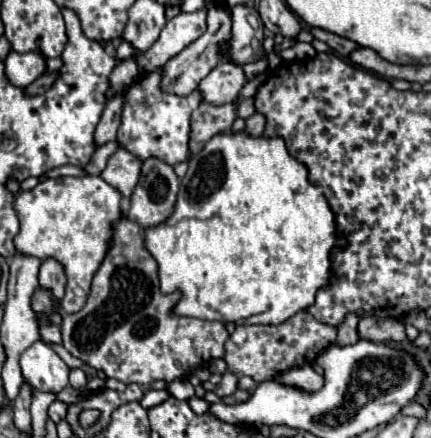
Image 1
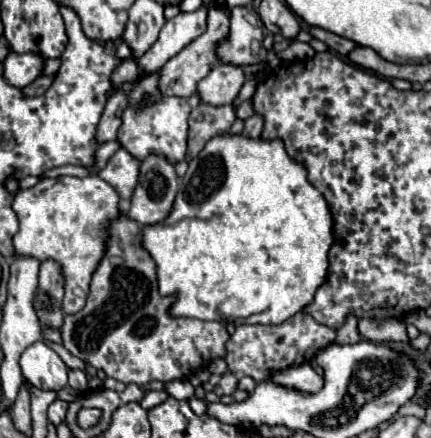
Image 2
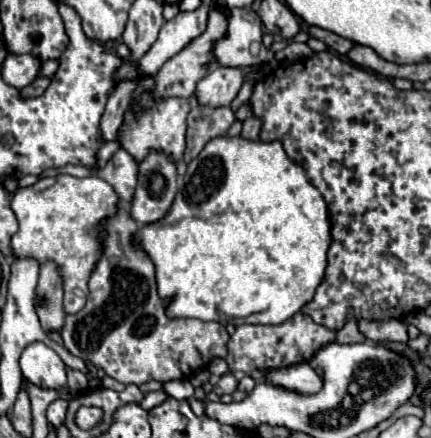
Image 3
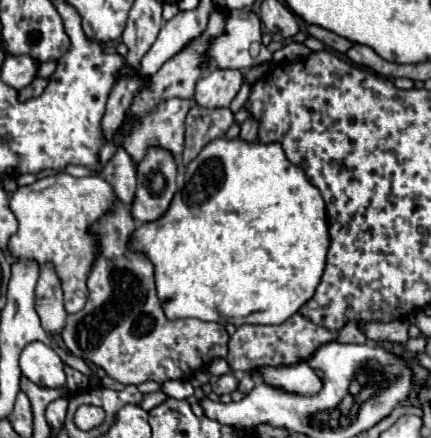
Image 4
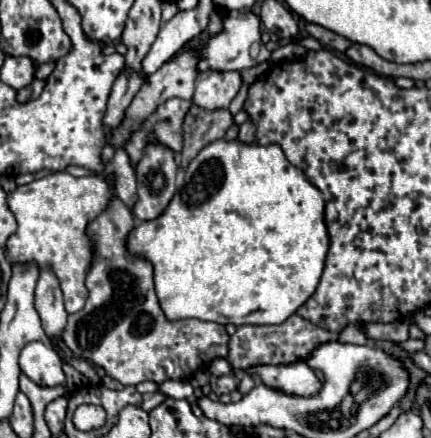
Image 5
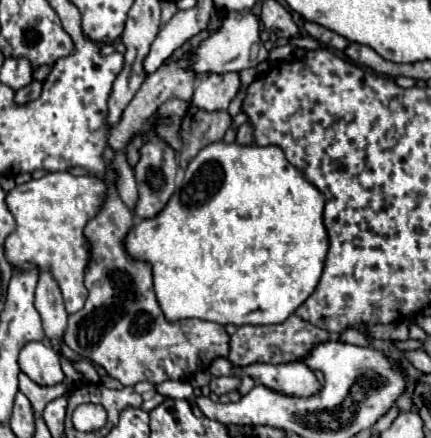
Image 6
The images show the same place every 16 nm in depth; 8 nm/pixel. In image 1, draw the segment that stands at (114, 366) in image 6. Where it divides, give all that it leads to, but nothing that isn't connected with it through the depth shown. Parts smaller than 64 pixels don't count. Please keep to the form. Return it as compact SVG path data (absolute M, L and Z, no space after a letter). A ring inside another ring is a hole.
M126 218L120 220L114 228L112 248L104 258L102 266L98 268L92 280L92 292L84 308L76 314L62 314L62 344L64 348L80 358L84 364L102 370L108 378L116 378L124 384L144 384L150 386L156 380L172 382L176 378L186 376L190 370L198 368L200 364L206 366L214 358L224 356L224 342L228 340L228 332L222 322L210 322L200 318L178 316L174 312L176 304L180 302L180 292L162 294L160 280L158 280L158 264L154 256L144 246L144 232L136 222Z

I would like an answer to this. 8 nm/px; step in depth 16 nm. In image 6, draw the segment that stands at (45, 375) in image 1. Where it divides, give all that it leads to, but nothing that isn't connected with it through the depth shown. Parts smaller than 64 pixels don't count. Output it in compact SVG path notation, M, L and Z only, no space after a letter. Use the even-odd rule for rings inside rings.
M28 342L20 352L20 370L40 386L56 386L64 382L60 356L42 342Z

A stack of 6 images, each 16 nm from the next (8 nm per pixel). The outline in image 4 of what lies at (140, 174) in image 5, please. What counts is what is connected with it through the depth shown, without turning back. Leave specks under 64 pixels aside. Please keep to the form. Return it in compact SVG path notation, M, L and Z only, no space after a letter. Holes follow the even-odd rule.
M150 148L138 164L138 188L132 202L132 218L140 224L158 220L170 208L176 194L176 162L158 148Z

